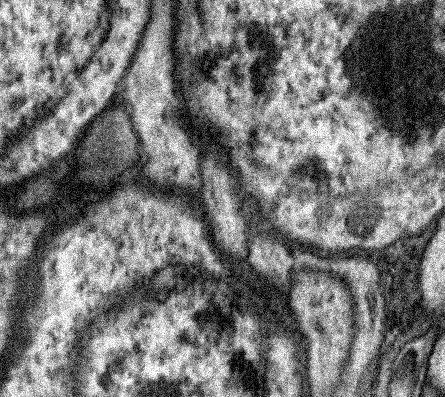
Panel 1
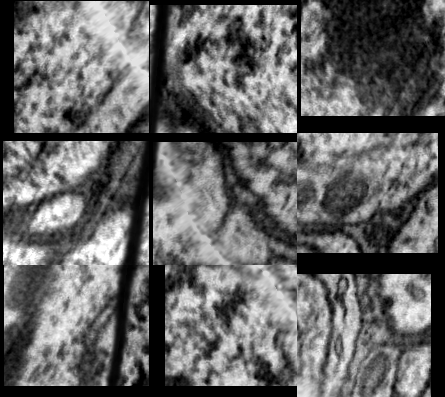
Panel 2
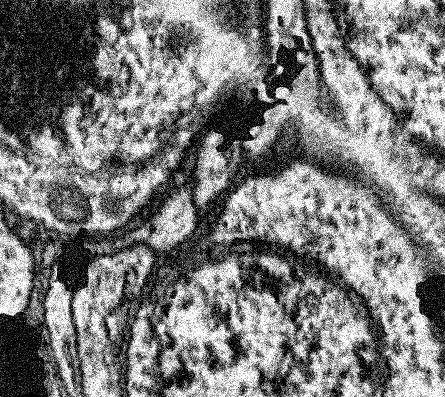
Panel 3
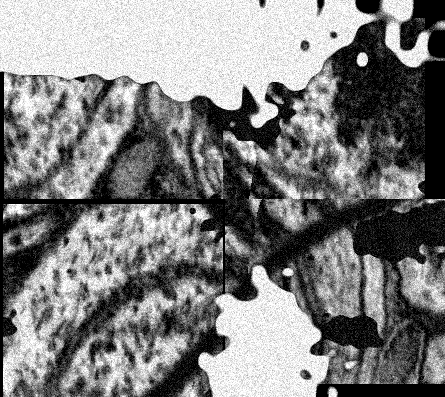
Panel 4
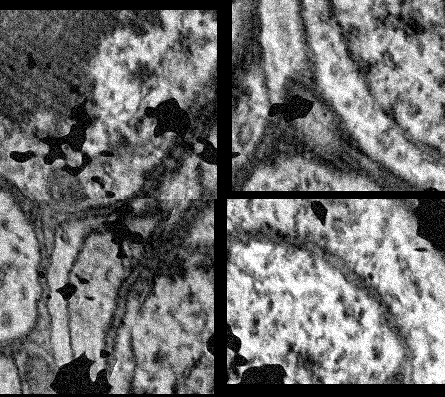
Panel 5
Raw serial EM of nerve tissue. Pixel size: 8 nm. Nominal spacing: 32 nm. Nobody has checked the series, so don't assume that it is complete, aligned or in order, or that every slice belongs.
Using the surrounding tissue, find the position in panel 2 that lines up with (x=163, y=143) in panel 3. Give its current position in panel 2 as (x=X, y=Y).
(x=263, y=151)

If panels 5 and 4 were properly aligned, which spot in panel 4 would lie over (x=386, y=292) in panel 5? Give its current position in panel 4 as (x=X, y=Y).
(x=67, y=324)

